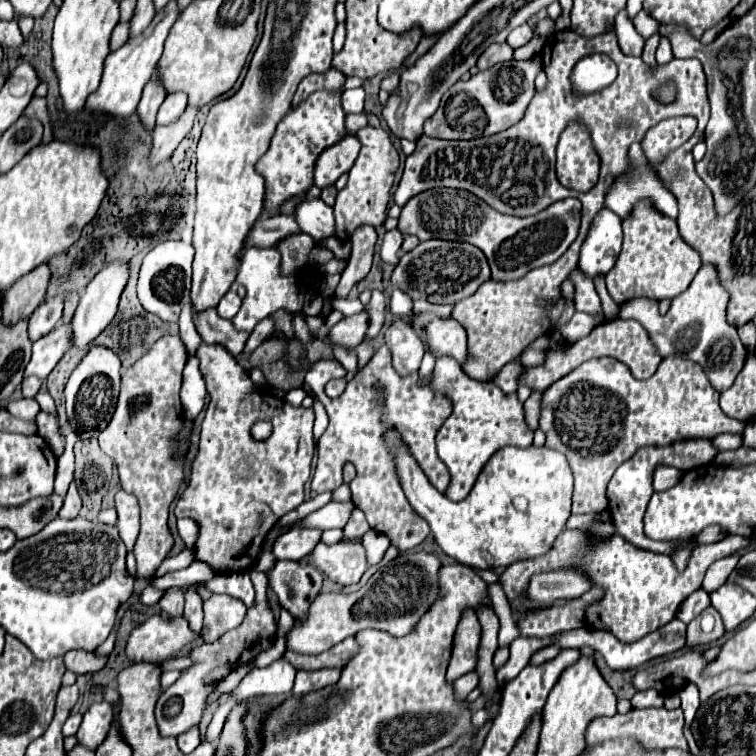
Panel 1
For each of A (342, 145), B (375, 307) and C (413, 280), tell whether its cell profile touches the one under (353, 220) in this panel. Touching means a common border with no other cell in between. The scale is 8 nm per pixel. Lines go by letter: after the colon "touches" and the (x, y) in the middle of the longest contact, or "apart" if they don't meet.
A: touches (358, 153)
B: apart
C: apart

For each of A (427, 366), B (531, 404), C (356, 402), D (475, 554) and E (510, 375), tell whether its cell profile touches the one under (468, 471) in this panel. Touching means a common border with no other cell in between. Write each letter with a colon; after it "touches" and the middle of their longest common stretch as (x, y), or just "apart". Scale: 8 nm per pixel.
A: touches (433, 368)
B: touches (525, 420)
C: touches (438, 429)
D: touches (481, 470)
E: touches (500, 389)

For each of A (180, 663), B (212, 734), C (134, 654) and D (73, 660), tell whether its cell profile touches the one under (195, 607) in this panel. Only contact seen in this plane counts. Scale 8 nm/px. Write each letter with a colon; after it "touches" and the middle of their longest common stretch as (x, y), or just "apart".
A: apart
B: apart
C: touches (189, 623)
D: apart

